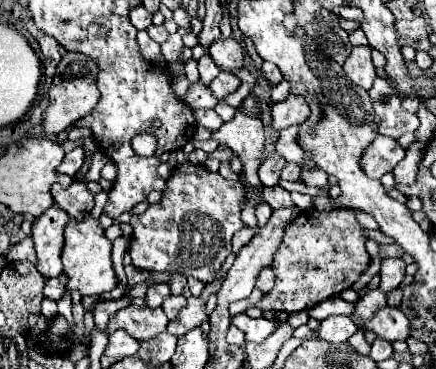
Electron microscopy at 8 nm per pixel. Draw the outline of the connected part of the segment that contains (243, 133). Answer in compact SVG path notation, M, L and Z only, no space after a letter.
M238 108L236 116L230 122L224 122L220 130L214 132L212 138L238 152L244 164L244 174L240 176L244 190L252 186L256 192L260 192L262 184L258 180L258 166L260 166L260 156L264 152L264 140L266 140L262 118L244 114Z

